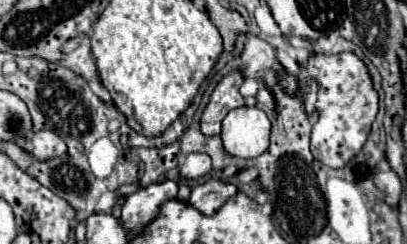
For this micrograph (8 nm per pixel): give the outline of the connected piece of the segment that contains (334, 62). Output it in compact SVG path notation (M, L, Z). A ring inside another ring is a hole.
M354 53L338 55L312 55L308 65L300 69L298 79L312 77L322 85L317 91L315 108L320 109L320 119L312 127L310 149L312 155L328 167L344 167L364 147L370 125L378 113L378 93L372 89L372 79L366 65ZM312 63L318 67L312 73Z

